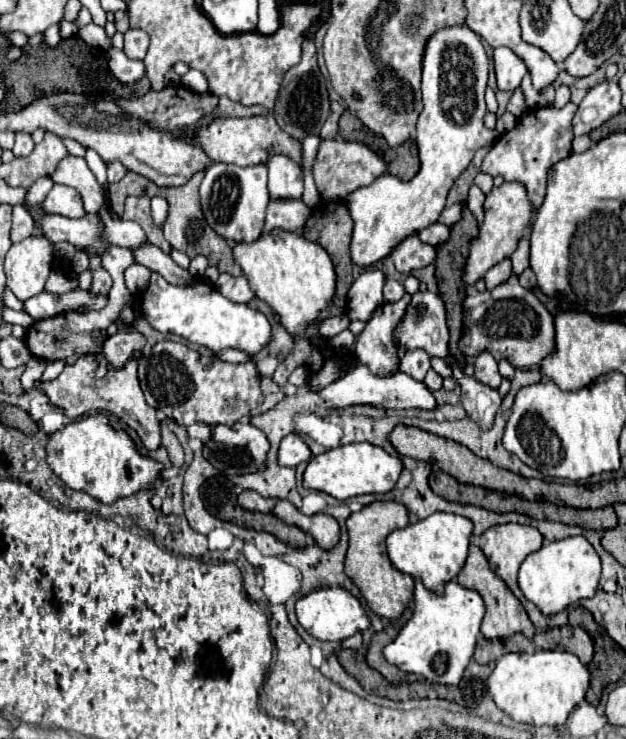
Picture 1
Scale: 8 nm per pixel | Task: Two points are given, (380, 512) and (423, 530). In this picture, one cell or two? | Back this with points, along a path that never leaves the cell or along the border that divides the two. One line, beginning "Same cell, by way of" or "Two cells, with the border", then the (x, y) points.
Two cells, with the border (411, 522), (403, 529), (392, 531), (386, 539), (386, 547), (392, 565), (398, 571), (411, 575), (415, 580)

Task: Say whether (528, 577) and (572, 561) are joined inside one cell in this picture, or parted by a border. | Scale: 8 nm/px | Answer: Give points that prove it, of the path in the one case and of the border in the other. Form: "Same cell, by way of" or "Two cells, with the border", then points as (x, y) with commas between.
Same cell, by way of (578, 568)

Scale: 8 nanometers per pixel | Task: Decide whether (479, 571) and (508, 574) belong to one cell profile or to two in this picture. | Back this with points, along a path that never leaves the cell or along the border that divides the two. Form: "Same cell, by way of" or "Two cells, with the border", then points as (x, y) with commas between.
Two cells, with the border (478, 544), (488, 560), (490, 569), (504, 581), (506, 587), (512, 591), (516, 599), (524, 606), (530, 621), (532, 621), (538, 631)

